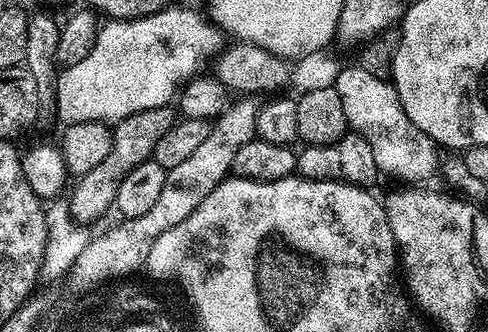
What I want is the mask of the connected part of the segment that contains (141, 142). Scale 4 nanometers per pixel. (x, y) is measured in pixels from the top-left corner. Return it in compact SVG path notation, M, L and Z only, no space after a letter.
M167 105L162 108L150 108L146 112L134 112L134 116L126 116L115 123L110 156L106 156L102 164L90 168L90 172L79 175L75 179L76 187L72 190L72 198L67 199L68 207L77 222L91 224L95 218L102 217L107 210L111 211L115 207L122 180L126 180L126 176L130 176L130 172L134 172L138 164L149 161L155 155L157 144L176 126L177 121L177 111Z

